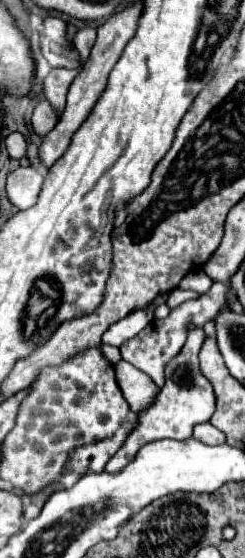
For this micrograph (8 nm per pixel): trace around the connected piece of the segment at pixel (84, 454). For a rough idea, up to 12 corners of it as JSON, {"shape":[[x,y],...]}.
{"shape":[[130,420],[112,438],[74,450],[64,474],[104,472],[106,462],[132,430]]}

